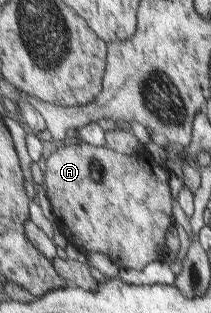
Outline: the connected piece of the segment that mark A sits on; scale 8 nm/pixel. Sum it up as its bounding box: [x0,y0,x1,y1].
[42,141,173,271]

